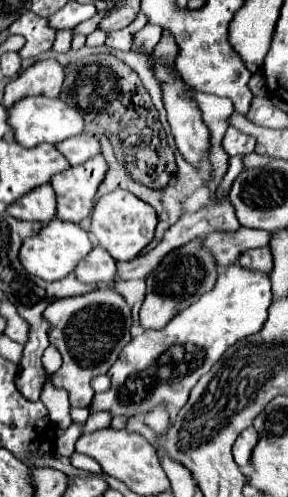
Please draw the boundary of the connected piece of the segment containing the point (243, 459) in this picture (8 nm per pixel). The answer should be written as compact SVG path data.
M249 426L247 430L241 432L241 438L237 438L237 442L235 442L235 446L233 446L235 462L239 464L239 468L241 468L241 472L243 472L245 476L249 476L249 472L251 472L249 460L251 460L251 452L253 452L255 444L257 444L257 432L255 432L253 426Z

